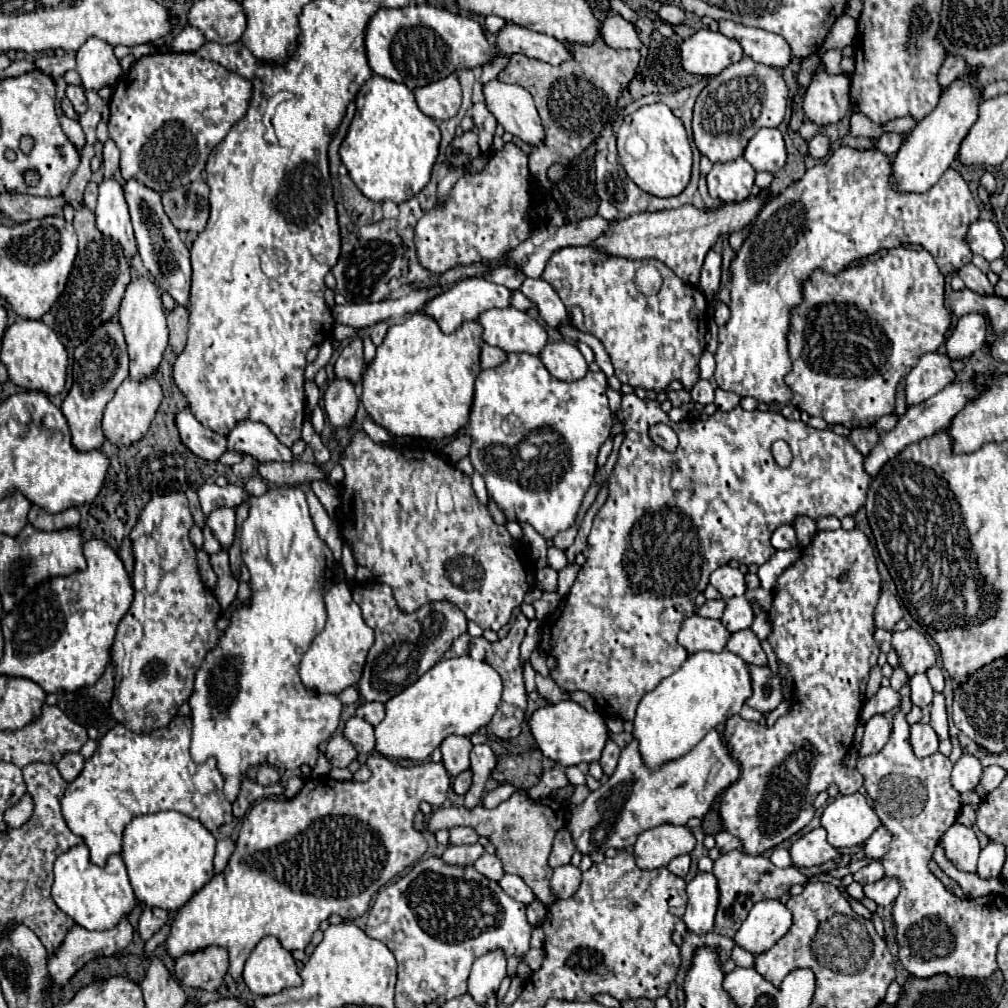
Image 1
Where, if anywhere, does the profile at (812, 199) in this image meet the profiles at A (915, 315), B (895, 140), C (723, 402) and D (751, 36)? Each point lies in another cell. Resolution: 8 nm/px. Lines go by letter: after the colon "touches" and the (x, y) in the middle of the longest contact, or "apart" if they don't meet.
A: touches (793, 310)
B: touches (882, 152)
C: touches (729, 390)
D: apart

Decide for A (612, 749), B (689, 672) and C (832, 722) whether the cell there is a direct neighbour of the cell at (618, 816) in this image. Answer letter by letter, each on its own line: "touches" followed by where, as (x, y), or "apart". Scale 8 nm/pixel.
A: touches (617, 763)
B: touches (672, 759)
C: touches (735, 761)

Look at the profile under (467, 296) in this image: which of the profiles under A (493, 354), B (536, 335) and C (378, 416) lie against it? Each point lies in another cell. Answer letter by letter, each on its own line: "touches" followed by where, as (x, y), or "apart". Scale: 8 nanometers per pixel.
A: apart
B: touches (491, 308)
C: touches (439, 326)

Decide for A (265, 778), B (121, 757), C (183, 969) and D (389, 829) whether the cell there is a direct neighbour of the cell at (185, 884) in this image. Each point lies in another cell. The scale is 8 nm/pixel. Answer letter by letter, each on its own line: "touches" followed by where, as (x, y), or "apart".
A: apart
B: touches (162, 811)
C: apart
D: touches (196, 893)

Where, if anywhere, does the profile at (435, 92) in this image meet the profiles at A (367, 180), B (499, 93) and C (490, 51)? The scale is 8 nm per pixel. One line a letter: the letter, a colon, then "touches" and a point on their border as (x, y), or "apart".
A: touches (421, 110)
B: apart
C: touches (435, 81)

